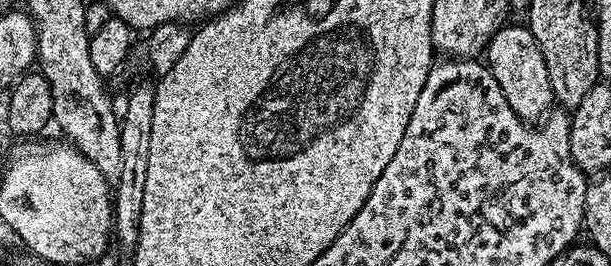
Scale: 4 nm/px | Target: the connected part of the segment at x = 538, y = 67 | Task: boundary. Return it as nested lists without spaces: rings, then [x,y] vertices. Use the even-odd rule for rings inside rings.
[[[504,23],[492,34],[485,49],[485,63],[493,78],[497,78],[498,95],[513,106],[513,114],[528,122],[539,122],[555,104],[553,86],[549,86],[549,70],[545,70],[545,54],[541,54],[541,46],[537,46],[537,38],[533,38],[530,28],[522,23],[511,23]]]

